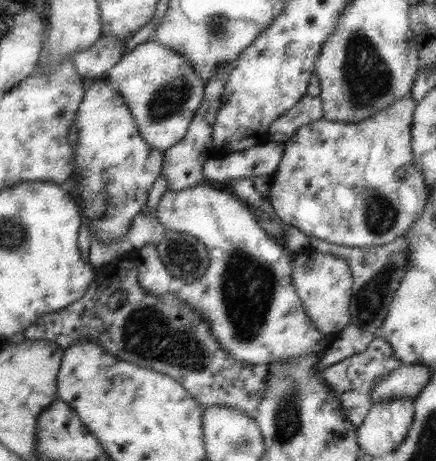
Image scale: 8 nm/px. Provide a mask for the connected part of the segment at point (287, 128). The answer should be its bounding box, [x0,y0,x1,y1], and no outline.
[268,94,323,143]

